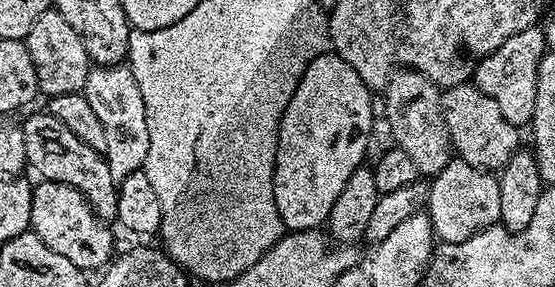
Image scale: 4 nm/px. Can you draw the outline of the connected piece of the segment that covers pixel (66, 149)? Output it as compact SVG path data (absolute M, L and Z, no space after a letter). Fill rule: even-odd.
M49 111L34 113L26 122L20 125L24 135L24 151L26 152L26 164L44 181L64 183L68 187L76 187L80 195L86 197L86 202L94 208L94 213L101 221L110 223L118 215L118 190L119 182L112 179L112 171L108 171L108 163L105 156L97 153L84 139L76 139L56 115Z

